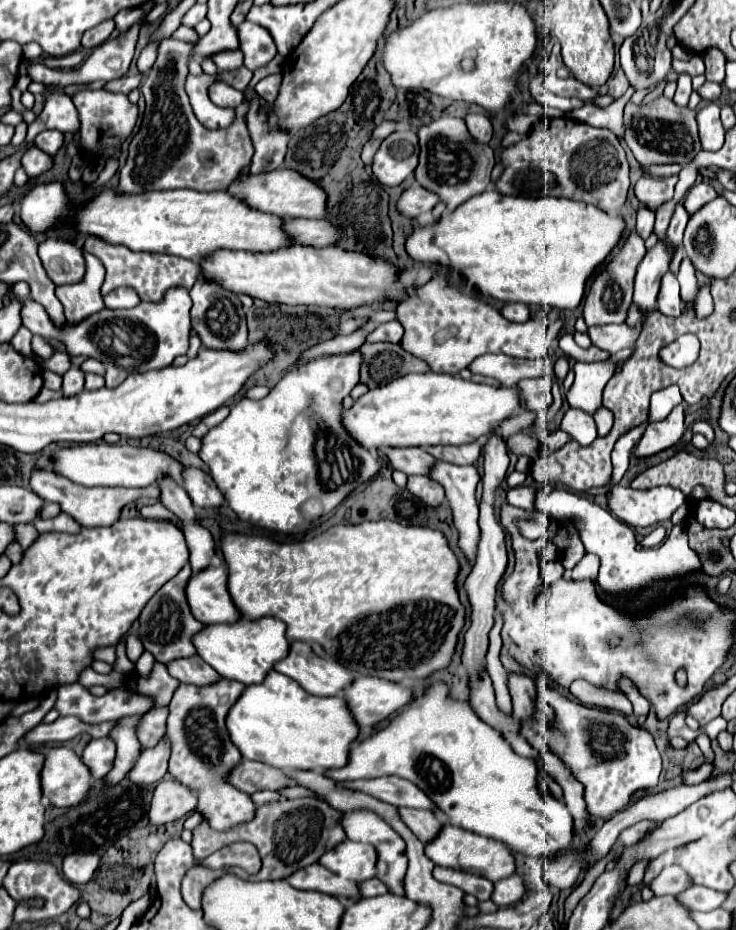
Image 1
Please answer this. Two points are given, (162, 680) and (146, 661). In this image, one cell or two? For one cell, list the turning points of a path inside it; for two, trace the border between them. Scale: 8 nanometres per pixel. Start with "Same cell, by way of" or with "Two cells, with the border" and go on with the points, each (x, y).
Two cells, with the border (135, 672), (139, 676), (142, 676), (143, 678), (148, 678), (151, 675), (153, 666), (156, 664), (156, 662)

